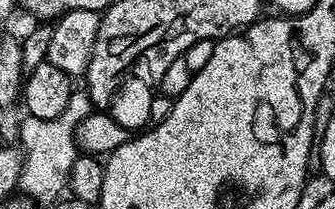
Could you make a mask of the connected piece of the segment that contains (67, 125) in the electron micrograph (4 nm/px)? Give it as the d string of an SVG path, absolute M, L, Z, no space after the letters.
M72 92L69 107L57 119L37 119L24 116L19 125L19 141L23 155L22 184L66 186L67 176L77 156L75 127L93 112L90 96L86 92Z

